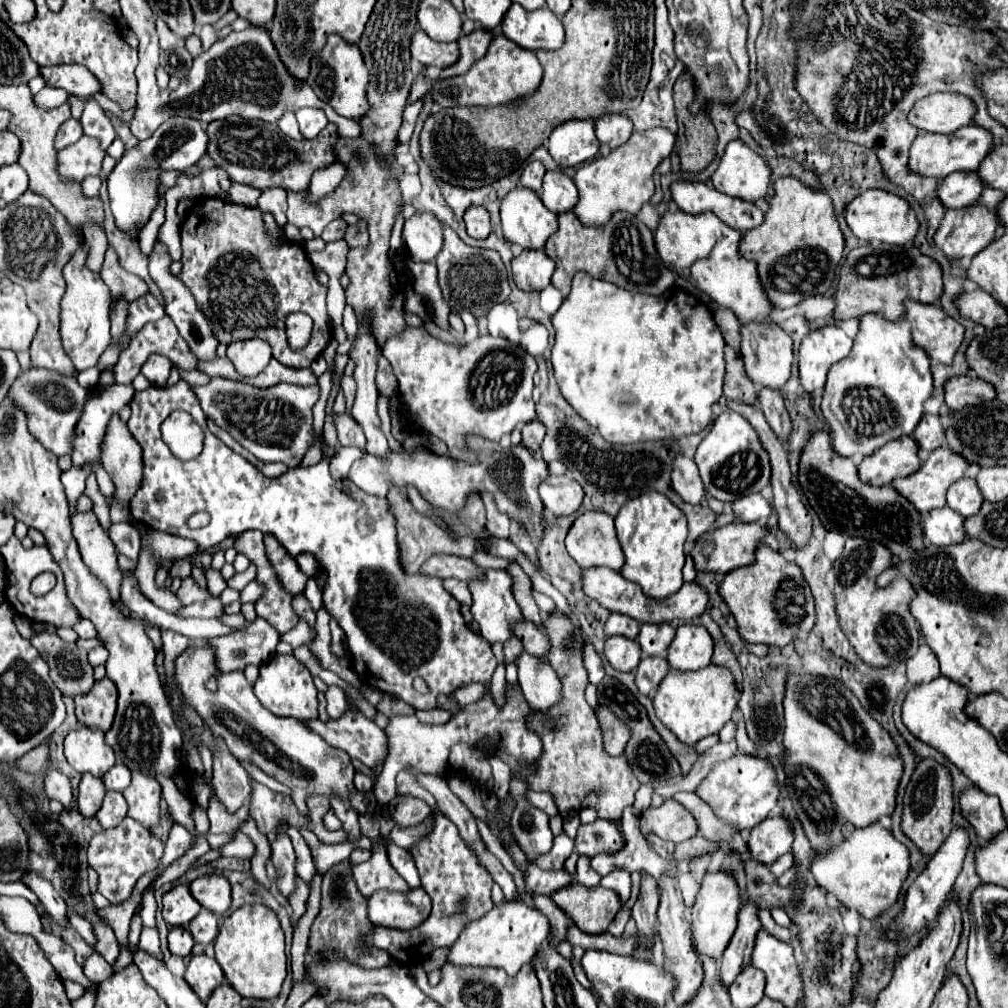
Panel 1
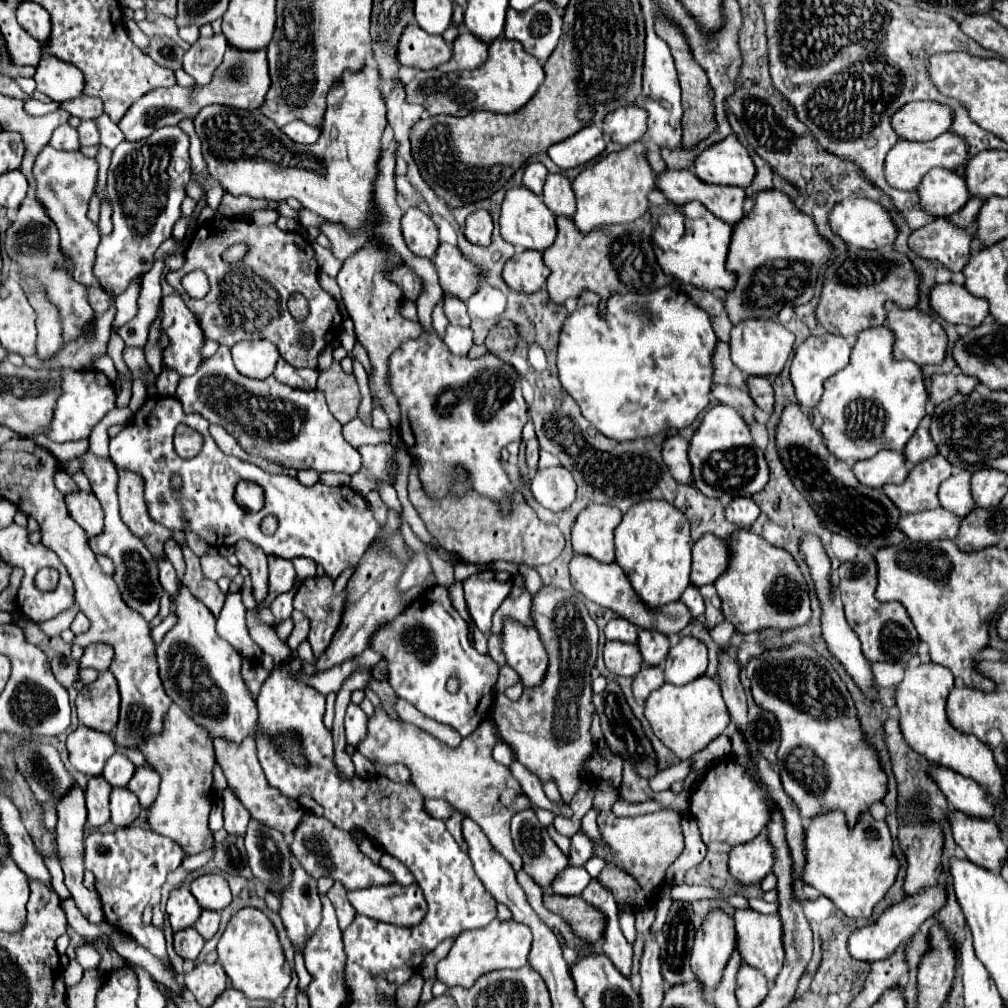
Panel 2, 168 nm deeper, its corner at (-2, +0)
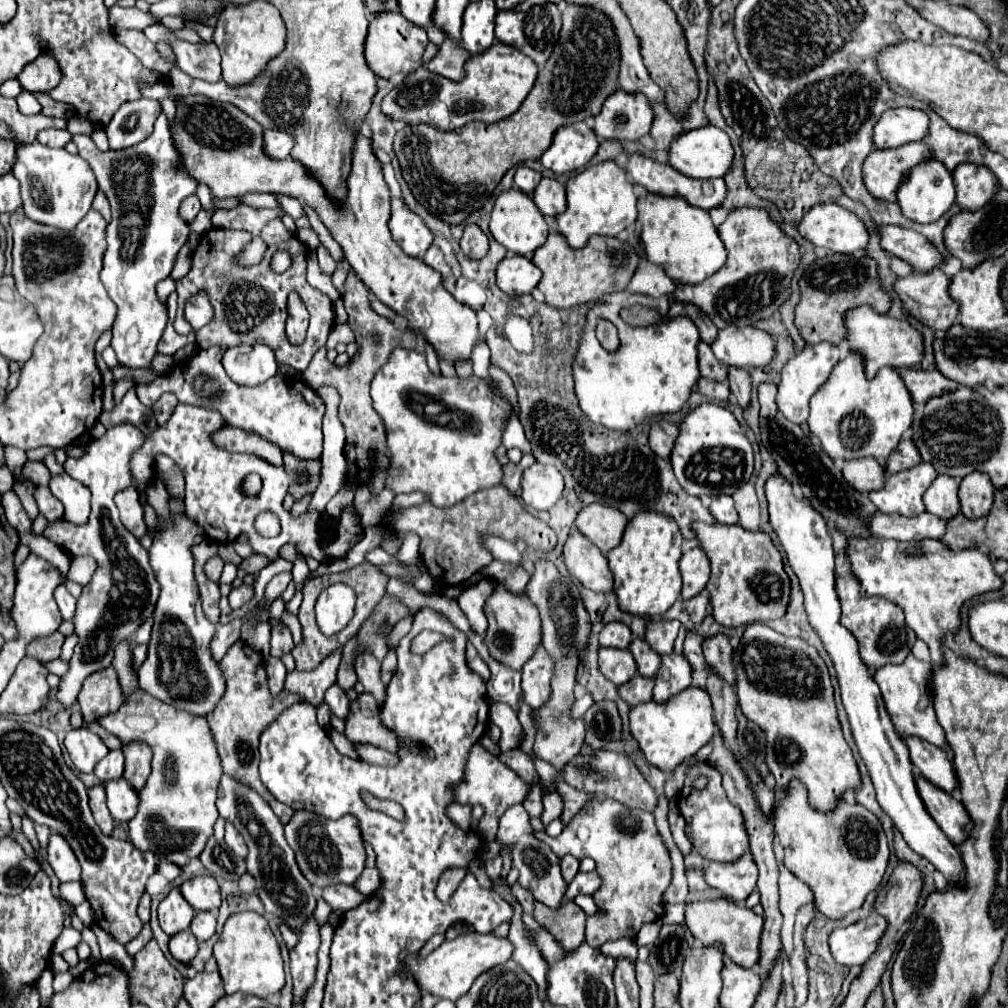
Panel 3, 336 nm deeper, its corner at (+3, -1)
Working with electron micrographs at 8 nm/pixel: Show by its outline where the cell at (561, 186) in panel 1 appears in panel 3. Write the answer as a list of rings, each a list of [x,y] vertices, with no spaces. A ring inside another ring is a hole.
[[[542,178],[532,194],[532,200],[544,216],[558,216],[566,210],[564,186],[554,178]]]

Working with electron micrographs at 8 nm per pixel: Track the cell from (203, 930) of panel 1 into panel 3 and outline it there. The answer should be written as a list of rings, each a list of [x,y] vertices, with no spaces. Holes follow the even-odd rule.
[[[198,912],[190,924],[190,930],[200,942],[208,940],[216,930],[216,916],[212,912]]]

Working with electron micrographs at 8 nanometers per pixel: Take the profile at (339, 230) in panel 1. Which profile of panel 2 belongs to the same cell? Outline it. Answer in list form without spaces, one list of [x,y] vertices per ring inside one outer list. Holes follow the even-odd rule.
[[[299,209],[299,225],[301,227],[317,227],[323,219],[317,217],[315,213],[311,213],[309,209]]]

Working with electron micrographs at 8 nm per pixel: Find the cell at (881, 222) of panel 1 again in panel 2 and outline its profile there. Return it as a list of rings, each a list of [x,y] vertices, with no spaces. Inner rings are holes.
[[[851,197],[835,205],[829,213],[829,227],[835,235],[839,235],[845,241],[845,245],[861,249],[881,249],[885,245],[893,245],[897,235],[897,227],[891,221],[889,213],[879,203],[861,197]]]

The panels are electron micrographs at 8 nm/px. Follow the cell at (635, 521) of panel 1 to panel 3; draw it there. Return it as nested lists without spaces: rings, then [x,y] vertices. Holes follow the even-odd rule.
[[[638,512],[628,520],[622,542],[608,552],[608,564],[614,574],[614,592],[620,608],[630,614],[658,618],[680,596],[680,568],[682,532],[674,518],[658,512]]]

